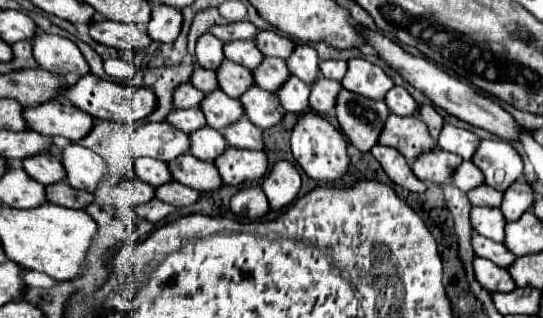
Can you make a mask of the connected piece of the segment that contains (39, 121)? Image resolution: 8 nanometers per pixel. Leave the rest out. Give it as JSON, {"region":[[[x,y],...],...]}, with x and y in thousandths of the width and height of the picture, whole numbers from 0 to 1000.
{"region":[[[94,308],[61,340],[42,340],[42,371],[50,403],[79,428],[105,421],[127,440],[145,440],[171,403],[171,371],[160,352],[131,327],[116,327],[109,308]]]}

